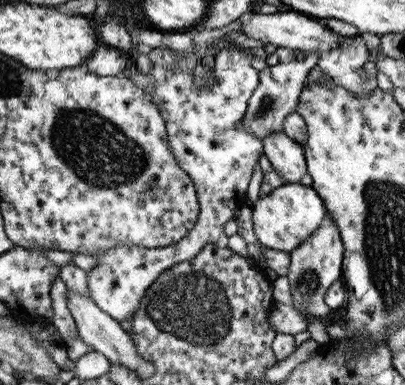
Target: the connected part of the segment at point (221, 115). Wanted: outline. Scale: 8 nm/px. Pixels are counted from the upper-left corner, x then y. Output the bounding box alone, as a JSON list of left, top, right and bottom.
[87,45,264,322]

